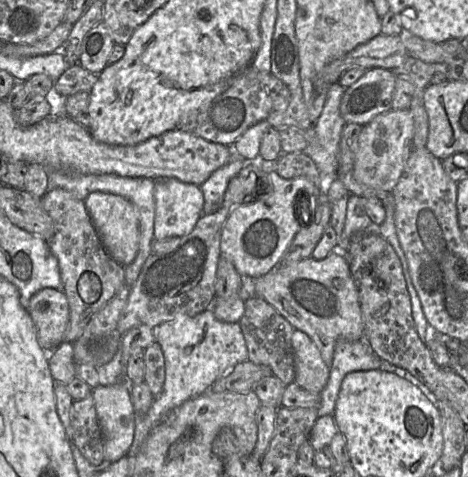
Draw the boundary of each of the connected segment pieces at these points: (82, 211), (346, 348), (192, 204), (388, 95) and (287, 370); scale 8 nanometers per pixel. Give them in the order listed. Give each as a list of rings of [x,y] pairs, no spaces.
[[[55,188],[47,191],[40,202],[53,222],[54,234],[46,242],[57,258],[63,292],[69,304],[70,317],[64,342],[73,344],[90,319],[126,284],[125,269],[103,247],[82,200],[64,189]]]
[[[366,339],[357,341],[340,340],[336,343],[330,366],[328,382],[320,393],[318,417],[333,415],[338,393],[344,377],[356,371],[381,370],[393,373],[418,388],[419,380],[408,371],[380,359]]]
[[[175,178],[156,179],[153,239],[181,238],[189,234],[203,214],[200,186]]]
[[[371,68],[348,86],[340,101],[340,114],[346,123],[365,125],[375,116],[392,109],[395,76],[385,68]]]
[[[245,298],[245,312],[238,322],[244,336],[248,360],[271,369],[272,374],[286,386],[295,382],[294,352],[291,338],[295,328],[279,312],[262,298]]]

